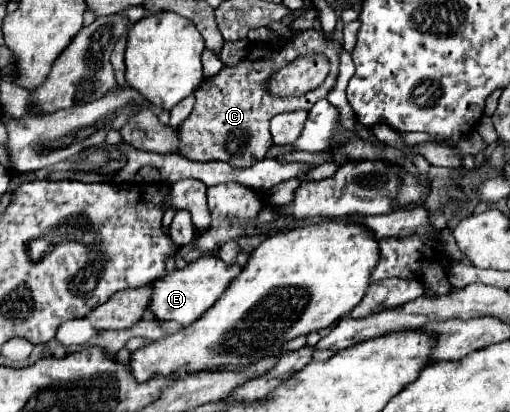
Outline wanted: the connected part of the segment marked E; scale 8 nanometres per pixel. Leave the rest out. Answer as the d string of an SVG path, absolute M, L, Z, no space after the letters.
M203 255L189 263L183 269L175 269L151 283L151 297L149 297L149 311L157 321L177 321L181 325L189 325L197 321L227 289L229 281L239 275L239 265L223 263L219 257Z

